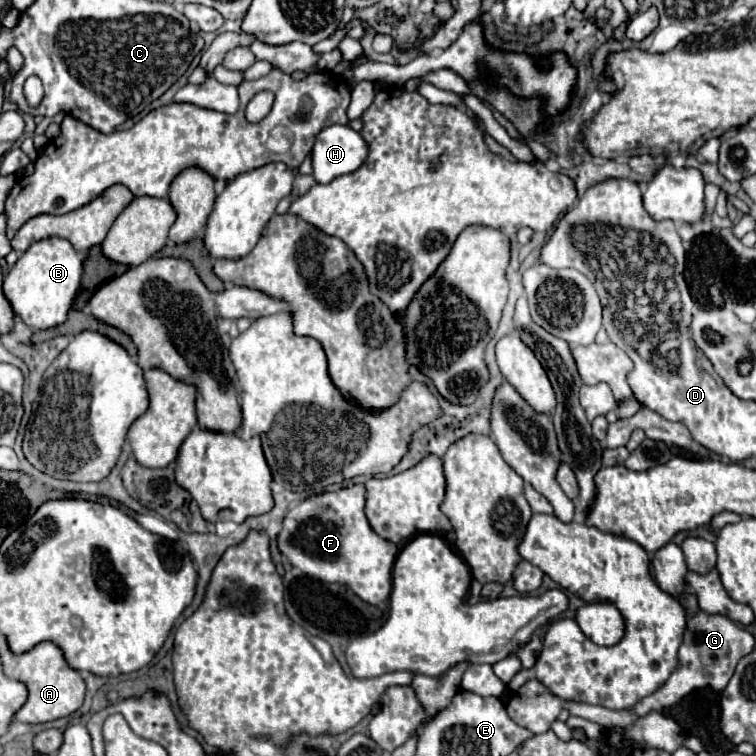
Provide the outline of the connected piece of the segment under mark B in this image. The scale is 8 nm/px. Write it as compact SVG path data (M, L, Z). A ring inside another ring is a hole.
M47 237L33 243L15 263L15 267L3 279L3 291L9 299L15 315L23 319L31 329L57 327L67 319L73 299L79 289L83 273L83 259L67 239Z

